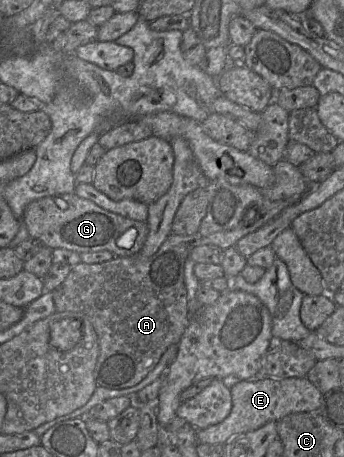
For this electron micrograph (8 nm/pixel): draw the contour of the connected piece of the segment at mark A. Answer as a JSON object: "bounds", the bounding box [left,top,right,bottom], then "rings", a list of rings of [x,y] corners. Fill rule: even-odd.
{"bounds":[51,230,241,389],"rings":[[[227,230],[212,233],[209,235],[202,235],[200,233],[195,233],[193,235],[178,235],[171,233],[162,245],[157,249],[157,251],[149,257],[143,257],[141,255],[131,255],[131,256],[119,256],[113,259],[101,263],[77,263],[71,267],[71,270],[65,280],[54,290],[51,291],[55,308],[57,312],[78,312],[84,314],[88,317],[92,323],[95,332],[98,337],[99,345],[99,355],[95,366],[95,382],[97,386],[105,387],[108,389],[125,389],[128,387],[133,387],[141,382],[148,373],[157,365],[161,356],[166,351],[166,349],[171,345],[178,345],[182,334],[189,324],[189,311],[188,311],[188,301],[187,301],[187,290],[184,280],[184,264],[189,256],[190,251],[202,245],[217,245],[222,249],[227,249],[231,246],[235,246],[236,243],[241,239],[239,235],[234,235],[234,233],[240,230]]]}

